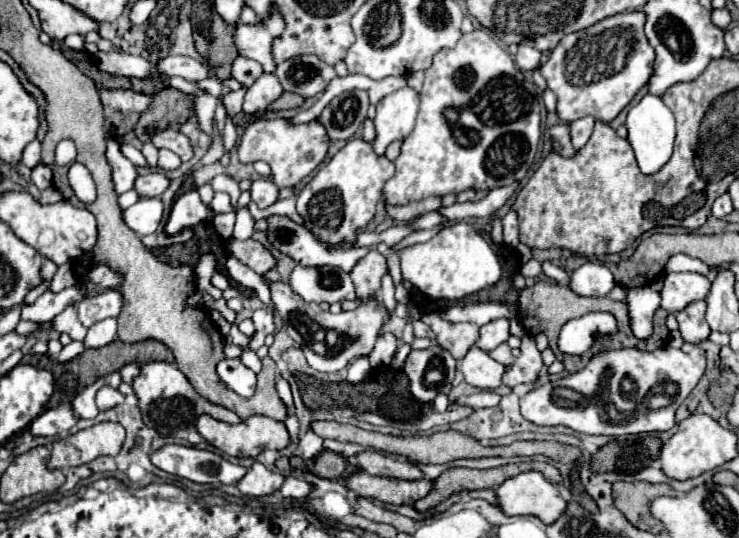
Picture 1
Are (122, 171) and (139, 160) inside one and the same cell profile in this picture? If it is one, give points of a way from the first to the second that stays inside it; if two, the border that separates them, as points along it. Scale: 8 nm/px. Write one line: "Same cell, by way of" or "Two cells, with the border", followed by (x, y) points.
Two cells, with the border (118, 140), (122, 156), (127, 157), (127, 159), (129, 159), (131, 163), (134, 163), (140, 170)

